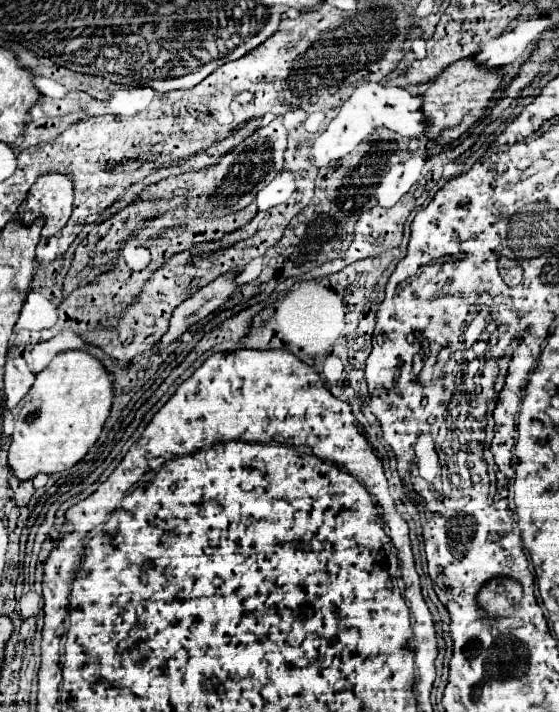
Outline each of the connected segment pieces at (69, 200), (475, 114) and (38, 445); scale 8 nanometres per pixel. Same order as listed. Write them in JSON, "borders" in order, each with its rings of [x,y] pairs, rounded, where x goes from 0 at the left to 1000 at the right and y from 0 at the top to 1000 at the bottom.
{"borders":[[[[88,243],[66,251],[45,285],[41,313],[55,316],[66,305],[81,305],[73,333],[102,330],[123,310],[131,291],[131,254],[123,246]]],[[[825,83],[803,91],[757,128],[753,156],[760,159],[760,192],[785,204],[803,204],[814,195],[821,195],[850,170],[857,170],[868,162],[893,119],[893,100],[860,94],[846,83]]],[[[120,493],[95,501],[95,507],[63,529],[55,549],[23,574],[27,608],[16,625],[16,647],[13,647],[23,667],[34,670],[38,676],[48,676],[70,664],[91,667],[127,659],[134,650],[141,650],[156,639],[159,628],[177,617],[184,594],[199,577],[199,563],[202,563],[199,527],[174,504],[166,504],[152,493]]]]}

